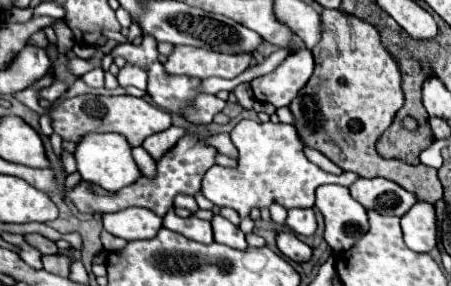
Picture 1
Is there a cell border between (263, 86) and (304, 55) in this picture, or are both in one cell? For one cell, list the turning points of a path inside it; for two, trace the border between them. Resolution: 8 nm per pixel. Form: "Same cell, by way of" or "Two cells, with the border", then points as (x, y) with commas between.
Same cell, by way of (285, 71)

